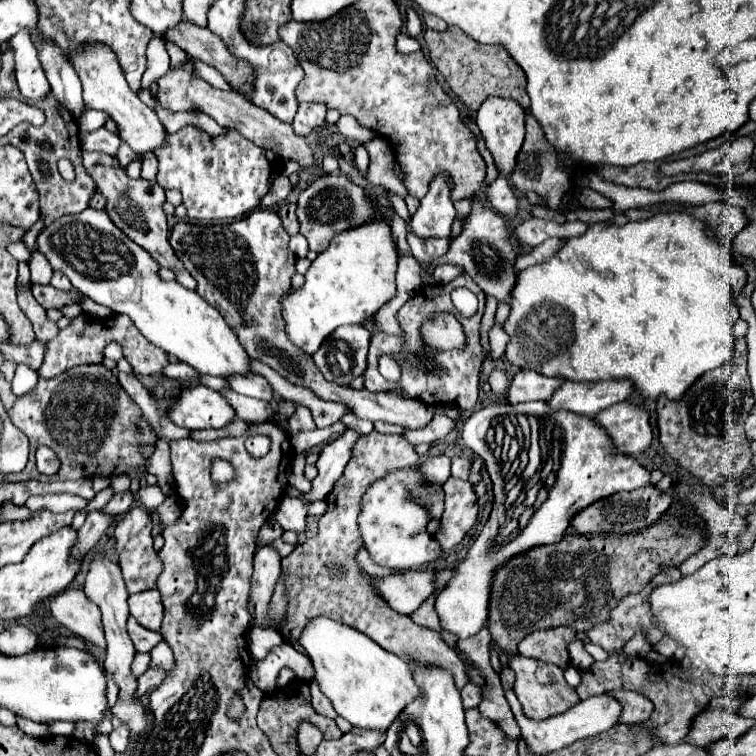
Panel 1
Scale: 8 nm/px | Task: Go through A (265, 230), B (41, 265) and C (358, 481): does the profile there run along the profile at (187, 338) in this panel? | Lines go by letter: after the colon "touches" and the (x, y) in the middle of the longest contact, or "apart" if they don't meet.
A: touches (224, 321)
B: touches (46, 259)
C: apart

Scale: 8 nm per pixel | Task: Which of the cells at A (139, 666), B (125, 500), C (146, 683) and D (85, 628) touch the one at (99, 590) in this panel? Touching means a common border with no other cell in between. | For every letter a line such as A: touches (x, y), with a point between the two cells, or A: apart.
A: touches (130, 667)
B: apart
C: touches (135, 690)
D: touches (100, 613)

